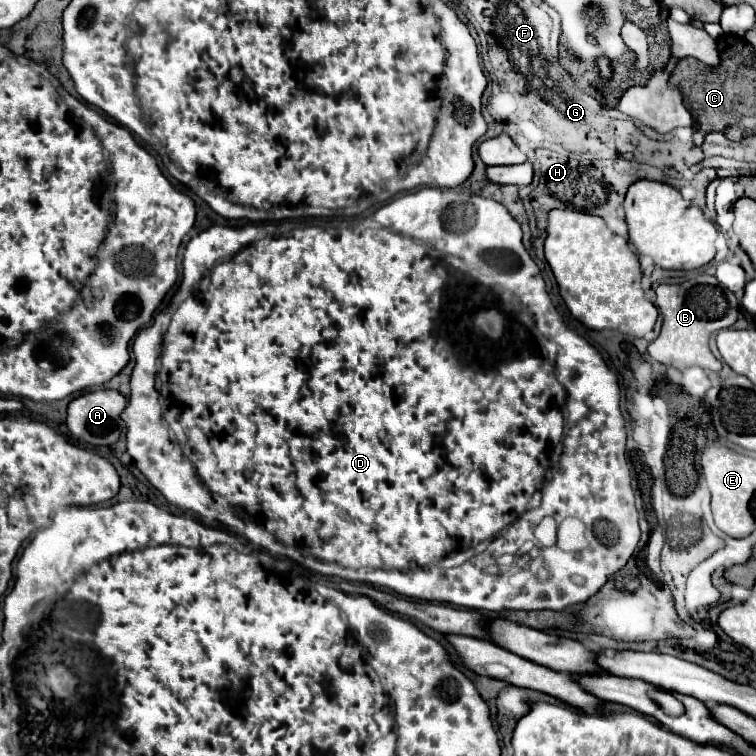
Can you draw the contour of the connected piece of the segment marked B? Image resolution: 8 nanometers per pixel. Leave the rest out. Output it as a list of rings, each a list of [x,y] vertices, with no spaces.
[[[687,280],[683,284],[659,284],[657,286],[657,308],[663,314],[661,334],[649,344],[649,356],[655,362],[673,368],[699,366],[705,370],[721,370],[721,362],[709,350],[709,338],[721,328],[735,324],[739,316],[739,300],[733,292],[721,284],[703,284]]]

